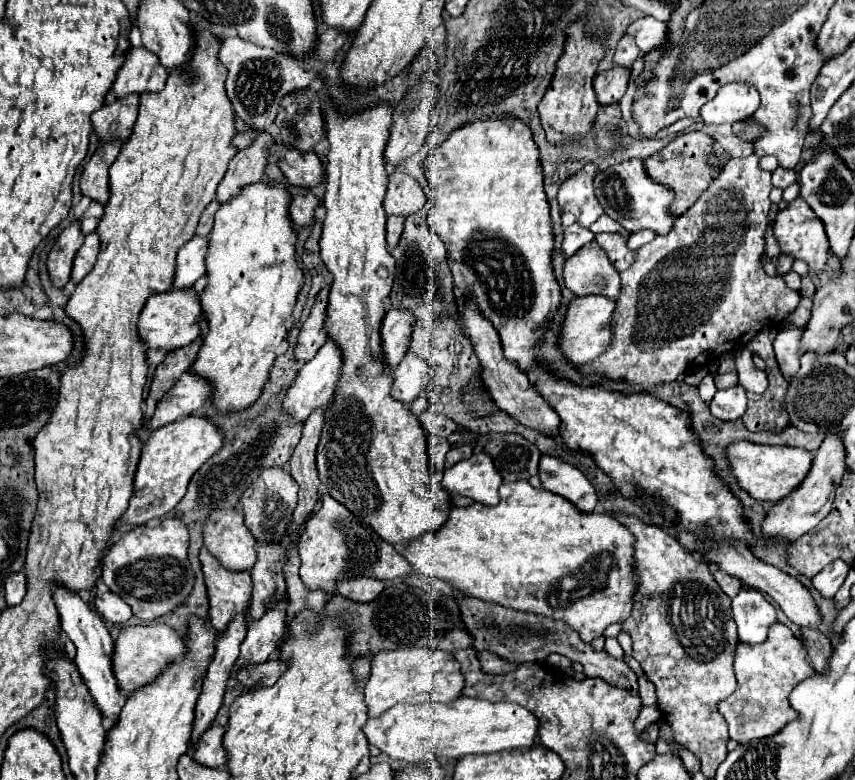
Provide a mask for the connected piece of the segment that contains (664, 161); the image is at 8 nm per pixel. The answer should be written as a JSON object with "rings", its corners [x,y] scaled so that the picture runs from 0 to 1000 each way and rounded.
{"rings":[[[812,168],[812,171],[793,173],[774,194],[753,204],[756,224],[763,232],[770,232],[788,245],[788,260],[781,268],[781,273],[786,273],[788,278],[798,276],[807,263],[812,263],[819,247],[823,247],[823,242],[828,242],[828,237],[833,235],[833,212],[828,212],[828,201],[835,196],[833,188],[835,188],[835,181],[830,178],[830,173],[821,168]]]}

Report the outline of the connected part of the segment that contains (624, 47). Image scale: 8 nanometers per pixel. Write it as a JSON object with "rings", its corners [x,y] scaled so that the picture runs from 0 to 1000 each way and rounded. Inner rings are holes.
{"rings":[[[730,45],[723,58],[720,58],[720,68],[718,68],[718,81],[720,83],[730,83],[730,86],[737,86],[744,73],[749,71],[749,63],[744,60],[744,53],[739,45]]]}

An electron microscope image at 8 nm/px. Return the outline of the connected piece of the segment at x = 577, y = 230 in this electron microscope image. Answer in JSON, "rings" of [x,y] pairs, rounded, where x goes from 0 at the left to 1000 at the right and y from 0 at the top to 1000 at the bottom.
{"rings":[[[667,288],[660,294],[660,306],[657,306],[657,327],[660,329],[669,329],[681,314],[690,312],[695,306],[690,294],[683,294],[678,288]]]}

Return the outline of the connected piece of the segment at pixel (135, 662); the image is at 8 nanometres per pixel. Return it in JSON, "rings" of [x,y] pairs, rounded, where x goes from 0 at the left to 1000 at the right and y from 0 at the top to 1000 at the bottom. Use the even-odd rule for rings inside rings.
{"rings":[[[192,799],[157,801],[157,804],[143,806],[133,819],[133,837],[131,837],[131,863],[136,868],[140,888],[152,891],[157,883],[171,878],[173,873],[187,865],[187,860],[196,847],[213,842],[215,835],[218,835],[218,827],[213,822],[213,814]]]}

